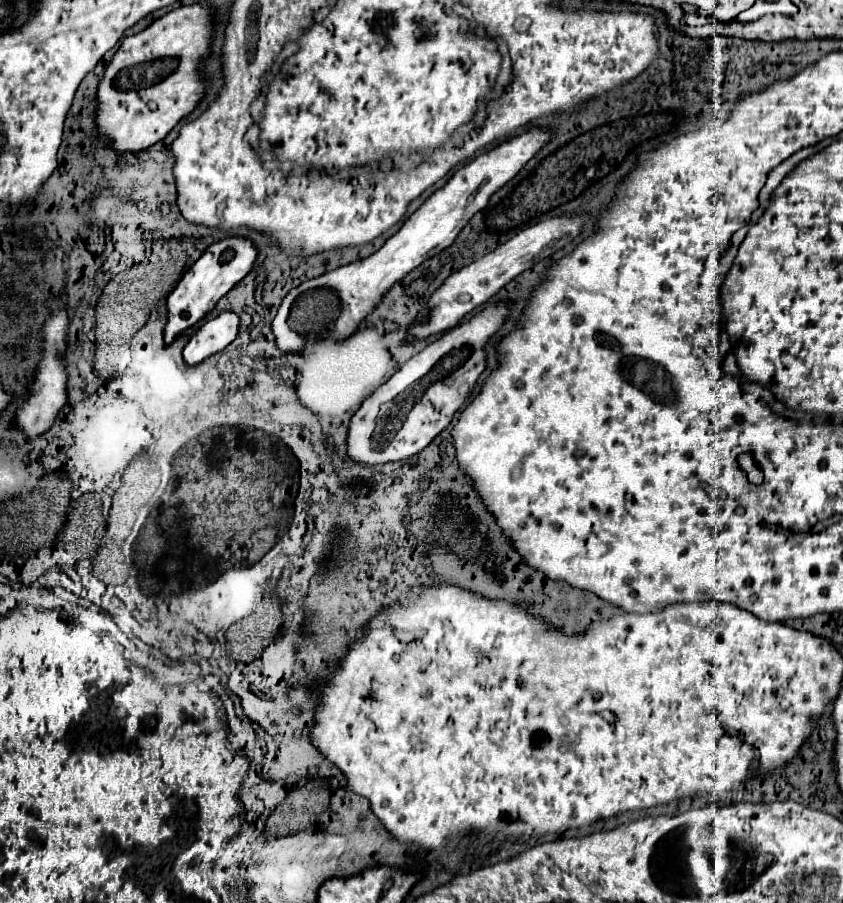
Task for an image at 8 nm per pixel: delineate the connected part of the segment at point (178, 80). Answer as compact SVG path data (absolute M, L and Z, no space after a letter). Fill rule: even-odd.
M205 4L181 6L155 20L143 32L123 38L121 48L107 64L105 76L97 86L97 118L95 118L97 134L109 142L111 150L119 154L121 152L135 154L139 150L153 146L155 142L163 140L167 132L195 108L197 100L201 100L203 82L199 80L197 70L199 60L209 54L209 38L211 38L209 16L211 8L207 8Z

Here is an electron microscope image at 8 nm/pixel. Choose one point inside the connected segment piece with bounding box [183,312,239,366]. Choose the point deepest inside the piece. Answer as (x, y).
(215, 335)

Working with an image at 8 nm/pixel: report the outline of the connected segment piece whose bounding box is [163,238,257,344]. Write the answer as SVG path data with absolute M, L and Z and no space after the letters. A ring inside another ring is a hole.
M225 238L209 246L203 256L181 276L173 292L167 296L167 324L165 324L165 344L171 344L177 336L189 330L193 324L203 320L215 304L225 296L253 266L257 250L249 240L243 238Z

